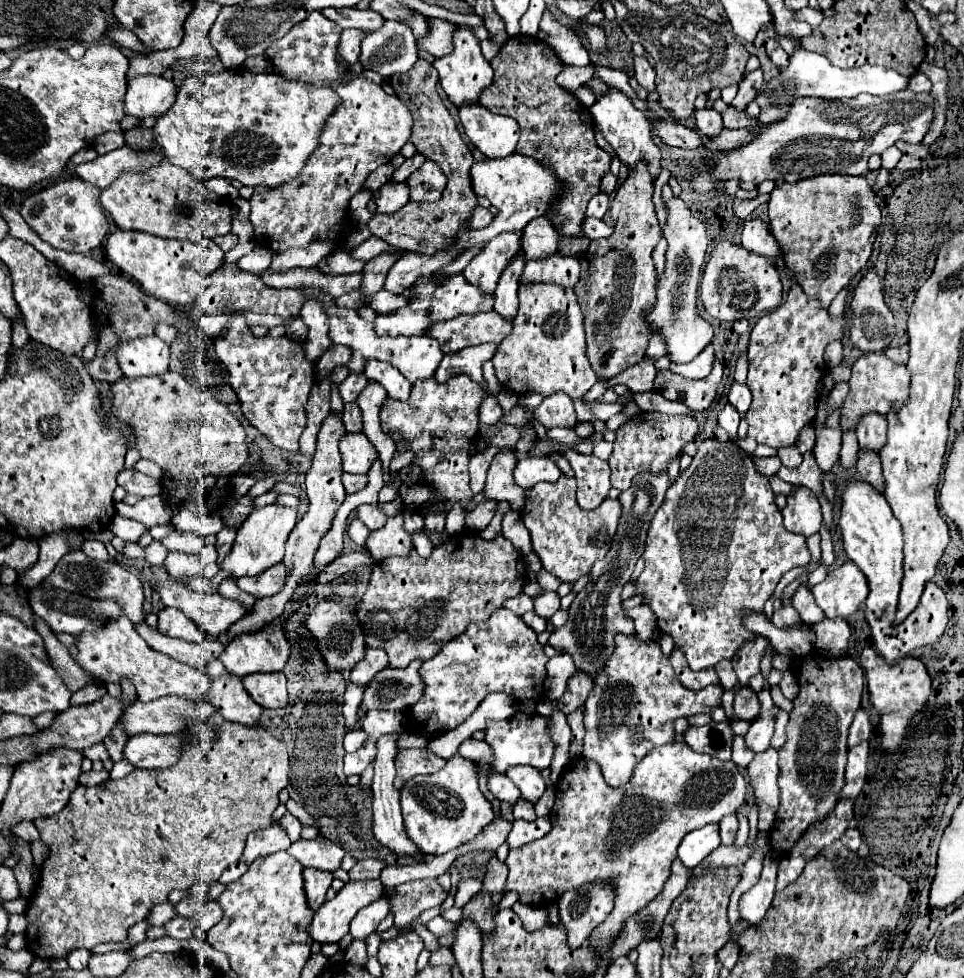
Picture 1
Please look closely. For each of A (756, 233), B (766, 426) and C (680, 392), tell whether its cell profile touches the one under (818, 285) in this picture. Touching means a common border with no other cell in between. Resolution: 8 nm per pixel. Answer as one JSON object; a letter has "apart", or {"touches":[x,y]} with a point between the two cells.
{"A":{"touches":[776,241]},"B":{"touches":[809,297]},"C":"apart"}

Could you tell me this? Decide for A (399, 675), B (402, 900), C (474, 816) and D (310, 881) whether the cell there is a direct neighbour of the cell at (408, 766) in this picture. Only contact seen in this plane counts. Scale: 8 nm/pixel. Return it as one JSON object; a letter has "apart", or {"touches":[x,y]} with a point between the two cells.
{"A":"apart","B":"apart","C":{"touches":[423,774]},"D":"apart"}

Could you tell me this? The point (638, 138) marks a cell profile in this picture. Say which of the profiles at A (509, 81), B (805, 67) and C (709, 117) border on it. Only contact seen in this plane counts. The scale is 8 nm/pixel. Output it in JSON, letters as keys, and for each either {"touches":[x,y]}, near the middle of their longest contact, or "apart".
{"A":{"touches":[592,118]},"B":"apart","C":"apart"}

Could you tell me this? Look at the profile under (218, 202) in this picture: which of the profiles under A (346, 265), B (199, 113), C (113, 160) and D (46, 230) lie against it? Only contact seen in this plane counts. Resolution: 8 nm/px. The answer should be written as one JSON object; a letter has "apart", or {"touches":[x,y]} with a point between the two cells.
{"A":"apart","B":{"touches":[183,168]},"C":{"touches":[131,171]},"D":{"touches":[102,206]}}

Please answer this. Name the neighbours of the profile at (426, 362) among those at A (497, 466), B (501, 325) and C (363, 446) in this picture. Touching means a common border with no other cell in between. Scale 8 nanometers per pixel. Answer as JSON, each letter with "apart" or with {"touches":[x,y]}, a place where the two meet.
{"A":"apart","B":{"touches":[437,342]},"C":"apart"}

